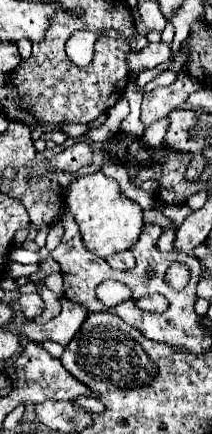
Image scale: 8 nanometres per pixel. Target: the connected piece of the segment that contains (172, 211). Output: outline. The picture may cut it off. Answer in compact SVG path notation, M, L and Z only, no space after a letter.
M183 204L178 206L164 206L162 213L173 221L173 228L178 229L181 226L182 221L193 213L193 211L187 206L187 204Z

